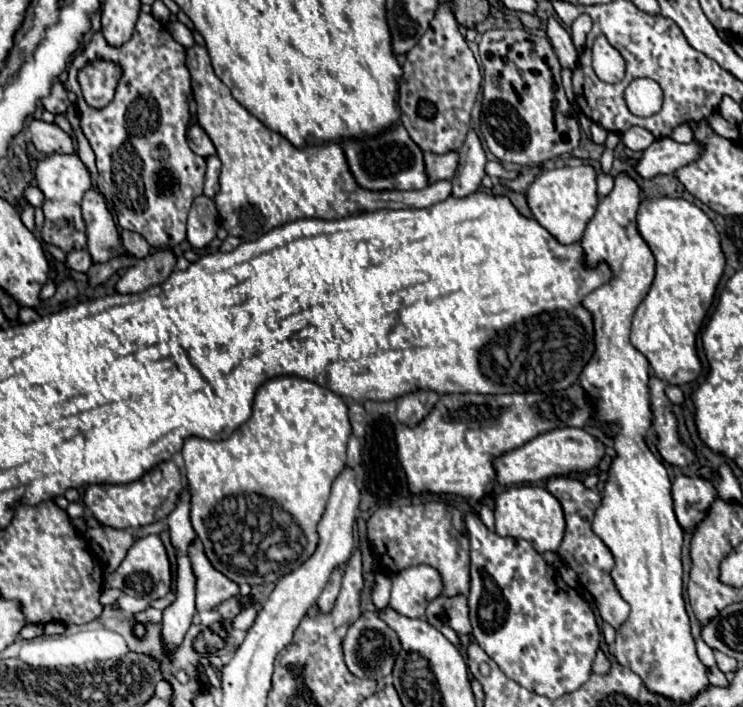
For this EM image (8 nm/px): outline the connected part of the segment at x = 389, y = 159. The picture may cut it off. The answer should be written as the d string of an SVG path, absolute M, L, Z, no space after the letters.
M399 122L369 138L347 138L341 146L355 182L365 190L421 190L429 184L425 176L423 152L417 144L413 144L413 140L409 140L409 134Z

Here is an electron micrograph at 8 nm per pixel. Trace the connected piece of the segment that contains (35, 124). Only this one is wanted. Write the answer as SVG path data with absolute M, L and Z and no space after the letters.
M33 120L29 124L29 130L31 130L31 142L43 154L53 154L53 152L69 154L75 150L71 136L67 132L63 132L57 124Z

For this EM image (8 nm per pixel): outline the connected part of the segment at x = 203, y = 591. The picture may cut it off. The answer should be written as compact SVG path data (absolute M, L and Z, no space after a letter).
M195 540L189 554L193 560L193 572L197 576L197 612L211 612L225 600L239 594L239 586L209 564L199 540Z

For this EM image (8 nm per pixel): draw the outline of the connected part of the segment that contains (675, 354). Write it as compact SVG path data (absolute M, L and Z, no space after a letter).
M671 196L643 198L637 212L637 230L651 248L657 264L655 280L633 318L631 344L649 360L653 372L661 380L667 384L687 384L701 372L695 334L711 306L725 268L719 234L701 208Z

